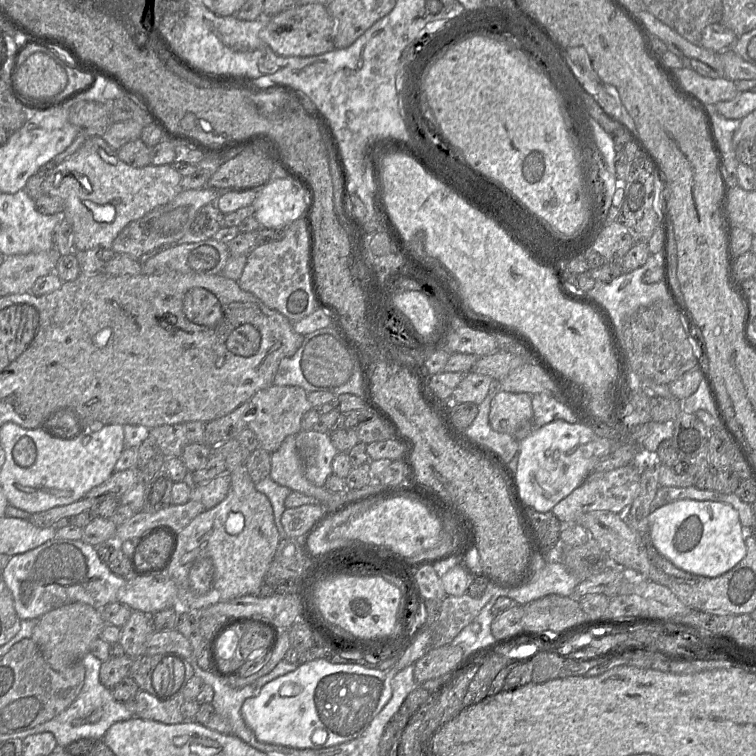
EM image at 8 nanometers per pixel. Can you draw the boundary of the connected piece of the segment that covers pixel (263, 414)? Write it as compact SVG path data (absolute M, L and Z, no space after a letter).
M272 385L258 391L250 400L251 413L247 422L259 441L259 447L273 453L279 449L282 442L290 435L298 434L301 421L306 412L312 409L308 393L298 386Z

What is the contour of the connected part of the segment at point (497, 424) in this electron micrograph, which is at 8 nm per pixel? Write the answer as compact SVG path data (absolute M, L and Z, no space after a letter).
M497 390L493 394L489 422L493 430L513 435L533 416L532 395Z

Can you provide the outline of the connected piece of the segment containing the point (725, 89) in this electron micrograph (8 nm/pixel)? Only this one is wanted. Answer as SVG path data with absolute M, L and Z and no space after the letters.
M689 67L676 70L676 78L684 91L696 95L710 108L718 102L732 100L738 94L735 81L705 77Z

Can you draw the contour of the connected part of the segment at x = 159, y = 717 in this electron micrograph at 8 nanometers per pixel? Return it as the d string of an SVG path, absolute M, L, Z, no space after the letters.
M139 690L134 701L136 702L135 717L164 724L184 722L178 700L159 699L146 691Z

